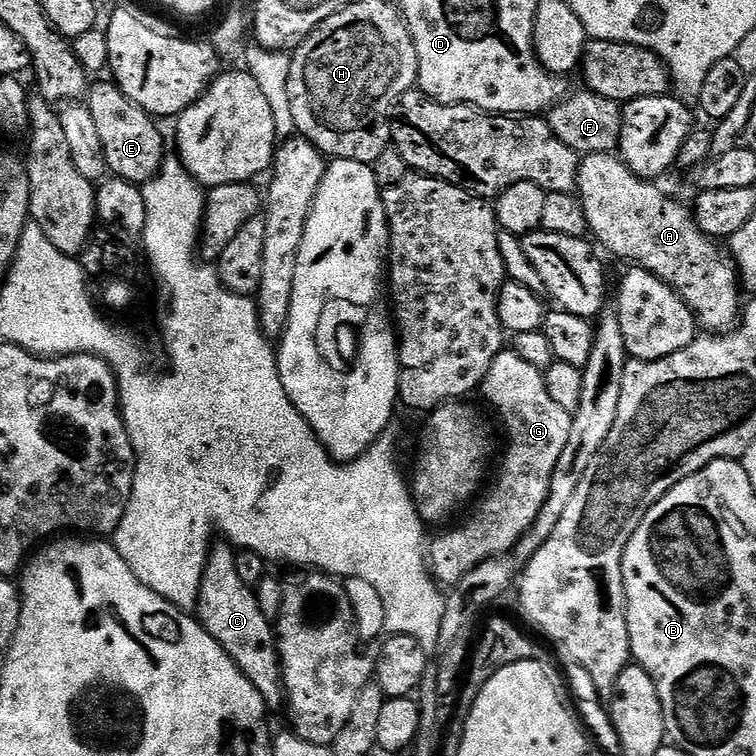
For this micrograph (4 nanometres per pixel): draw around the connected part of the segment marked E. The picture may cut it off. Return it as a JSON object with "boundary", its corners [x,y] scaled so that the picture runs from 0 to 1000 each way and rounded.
{"boundary":[[[151,108],[120,112],[114,136],[124,161],[130,165],[130,177],[135,181],[135,198],[140,198],[143,226],[155,238],[165,238],[181,246],[189,246],[202,238],[217,221],[217,180],[212,176],[208,160],[183,135],[172,135],[167,124]]]}

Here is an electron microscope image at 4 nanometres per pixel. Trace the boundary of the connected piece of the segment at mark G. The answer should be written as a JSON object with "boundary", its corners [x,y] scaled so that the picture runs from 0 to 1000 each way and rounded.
{"boundary":[[[668,463],[659,468],[640,501],[639,519],[667,560],[672,589],[667,593],[656,636],[646,652],[642,649],[634,657],[635,668],[626,675],[624,684],[565,721],[563,741],[570,761],[578,774],[593,780],[608,772],[634,746],[673,734],[704,698],[725,657],[728,635],[749,591],[749,579],[754,579],[757,546],[743,542],[728,526],[716,487],[701,484],[683,466]]]}

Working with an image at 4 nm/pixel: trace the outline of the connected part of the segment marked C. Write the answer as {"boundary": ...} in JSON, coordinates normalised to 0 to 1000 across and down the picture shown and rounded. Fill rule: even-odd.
{"boundary":[[[302,717],[282,718],[267,759],[265,790],[259,798],[266,828],[299,860],[299,865],[320,886],[320,892],[347,918],[356,938],[374,938],[378,931],[376,893],[370,889],[370,868],[365,862],[365,837],[361,821],[347,812],[337,782],[320,770],[315,761],[315,743],[308,721]]]}

